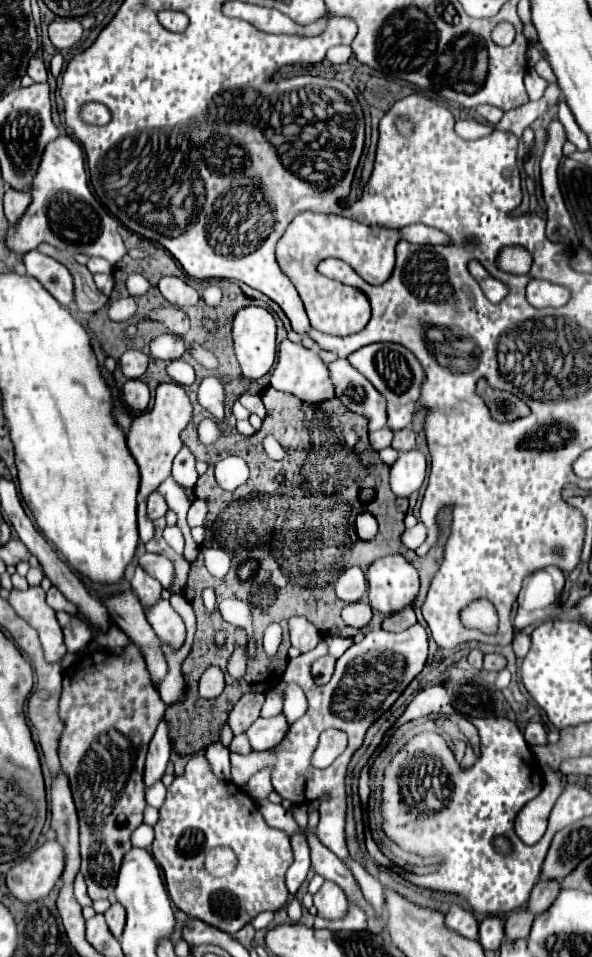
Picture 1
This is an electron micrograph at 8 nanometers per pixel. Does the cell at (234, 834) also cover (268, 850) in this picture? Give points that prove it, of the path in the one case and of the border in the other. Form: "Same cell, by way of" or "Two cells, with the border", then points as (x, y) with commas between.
Same cell, by way of (259, 838)

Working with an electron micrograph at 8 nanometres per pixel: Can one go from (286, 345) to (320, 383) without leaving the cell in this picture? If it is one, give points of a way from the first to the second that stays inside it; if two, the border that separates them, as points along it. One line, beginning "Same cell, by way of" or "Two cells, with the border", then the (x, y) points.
Same cell, by way of (302, 362)

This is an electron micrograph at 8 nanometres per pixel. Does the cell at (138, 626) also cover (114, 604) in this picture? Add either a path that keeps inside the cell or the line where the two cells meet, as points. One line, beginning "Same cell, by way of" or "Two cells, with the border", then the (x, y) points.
Same cell, by way of (130, 610)

